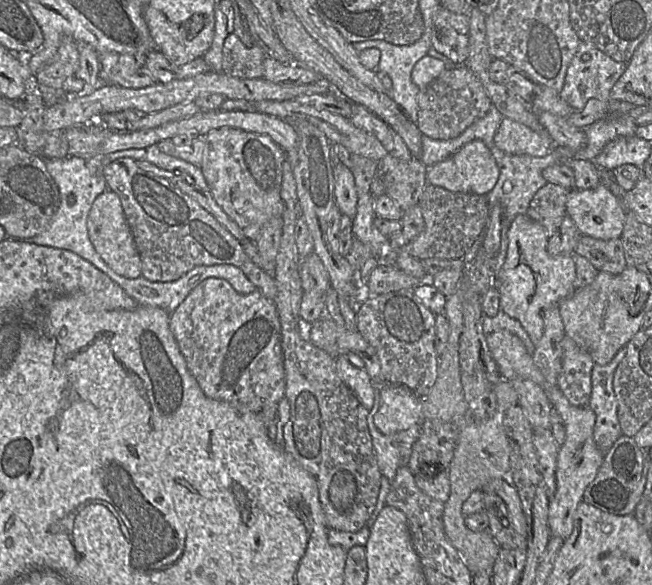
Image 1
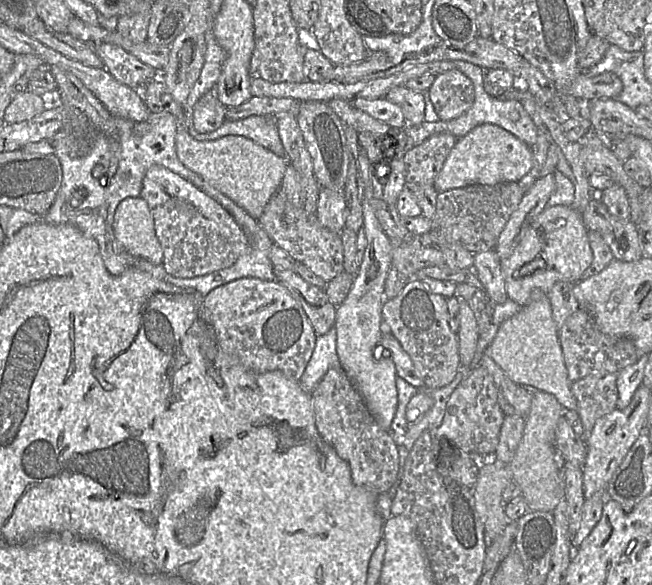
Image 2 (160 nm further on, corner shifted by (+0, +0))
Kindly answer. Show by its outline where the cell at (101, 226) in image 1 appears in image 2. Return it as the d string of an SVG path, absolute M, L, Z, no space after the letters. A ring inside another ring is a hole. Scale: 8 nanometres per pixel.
M127 197L115 211L114 239L120 249L134 258L162 263L163 250L156 236L154 219L147 202L139 197Z

